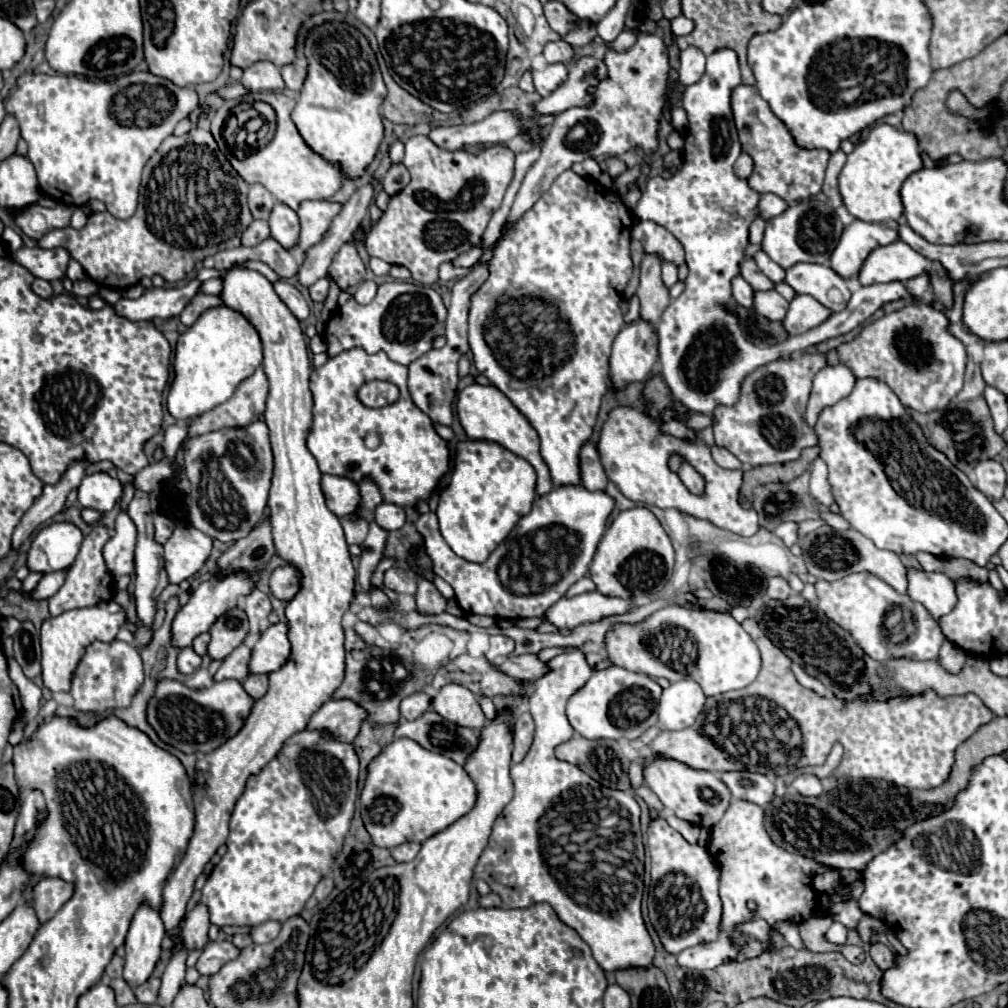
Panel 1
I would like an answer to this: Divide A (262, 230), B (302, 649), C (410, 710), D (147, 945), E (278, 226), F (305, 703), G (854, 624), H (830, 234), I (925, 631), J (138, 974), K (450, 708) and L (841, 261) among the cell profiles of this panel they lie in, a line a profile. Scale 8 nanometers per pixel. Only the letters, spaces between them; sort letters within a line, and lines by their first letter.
A
B F
C
D J
E
G I
H
K
L

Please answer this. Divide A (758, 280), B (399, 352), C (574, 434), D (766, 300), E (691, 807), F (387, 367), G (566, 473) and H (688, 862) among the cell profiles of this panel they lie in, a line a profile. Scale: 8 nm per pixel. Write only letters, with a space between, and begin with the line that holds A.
A
B
C G
D
E
F
H

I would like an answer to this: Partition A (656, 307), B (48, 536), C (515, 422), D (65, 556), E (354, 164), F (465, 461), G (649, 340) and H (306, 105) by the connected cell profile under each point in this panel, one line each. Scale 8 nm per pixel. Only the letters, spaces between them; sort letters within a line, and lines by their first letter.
A
B D
C
E H
F
G

